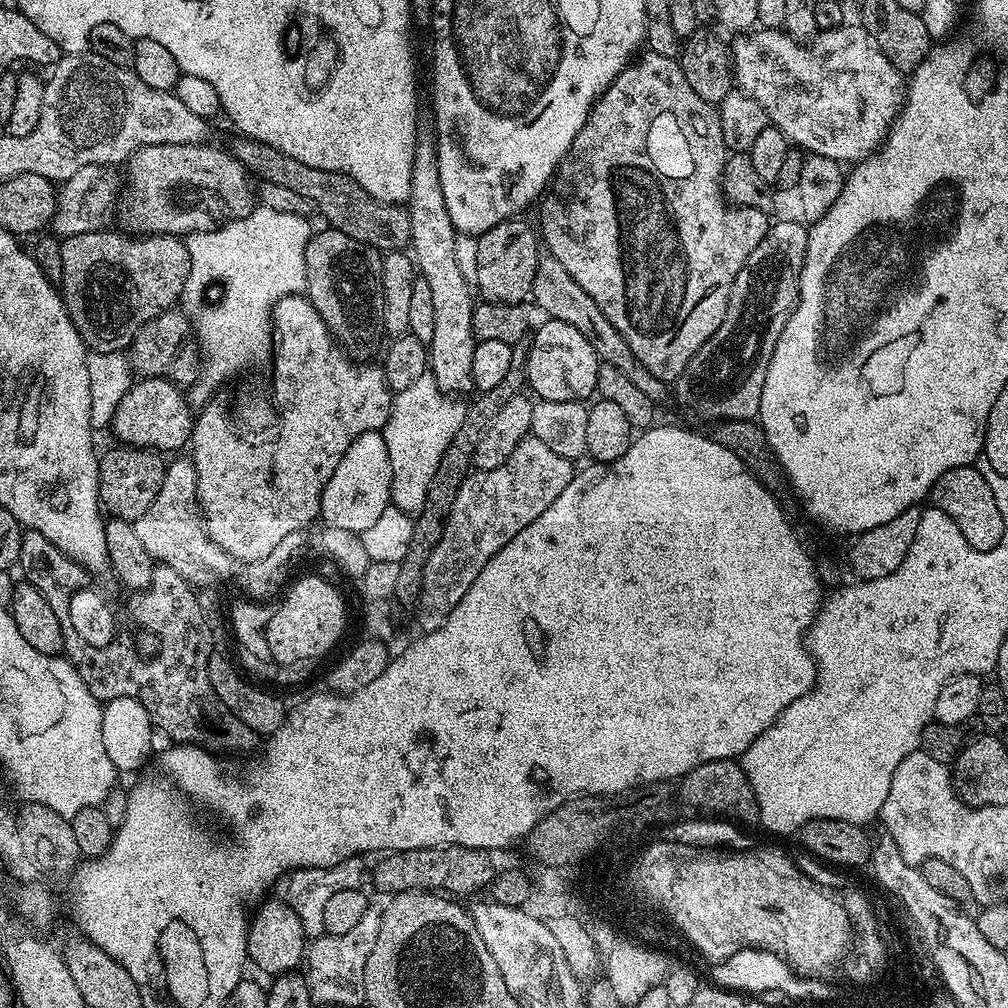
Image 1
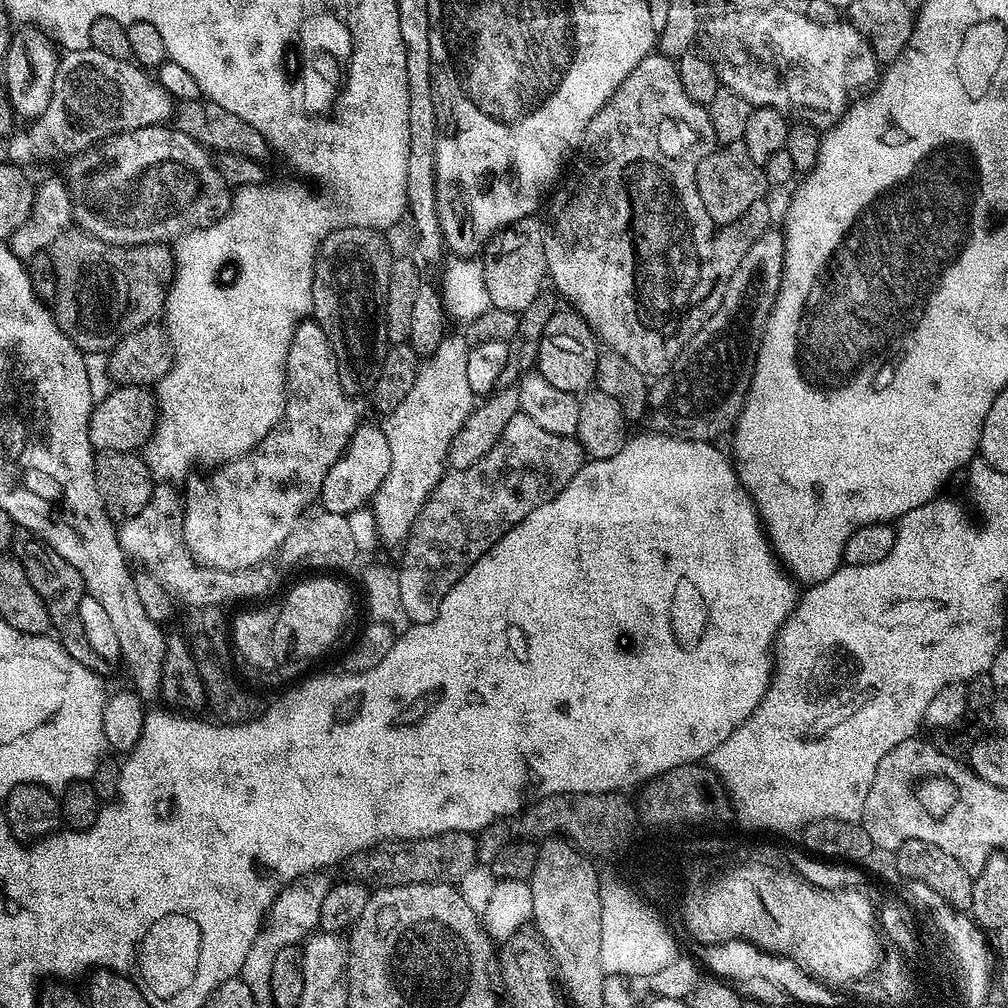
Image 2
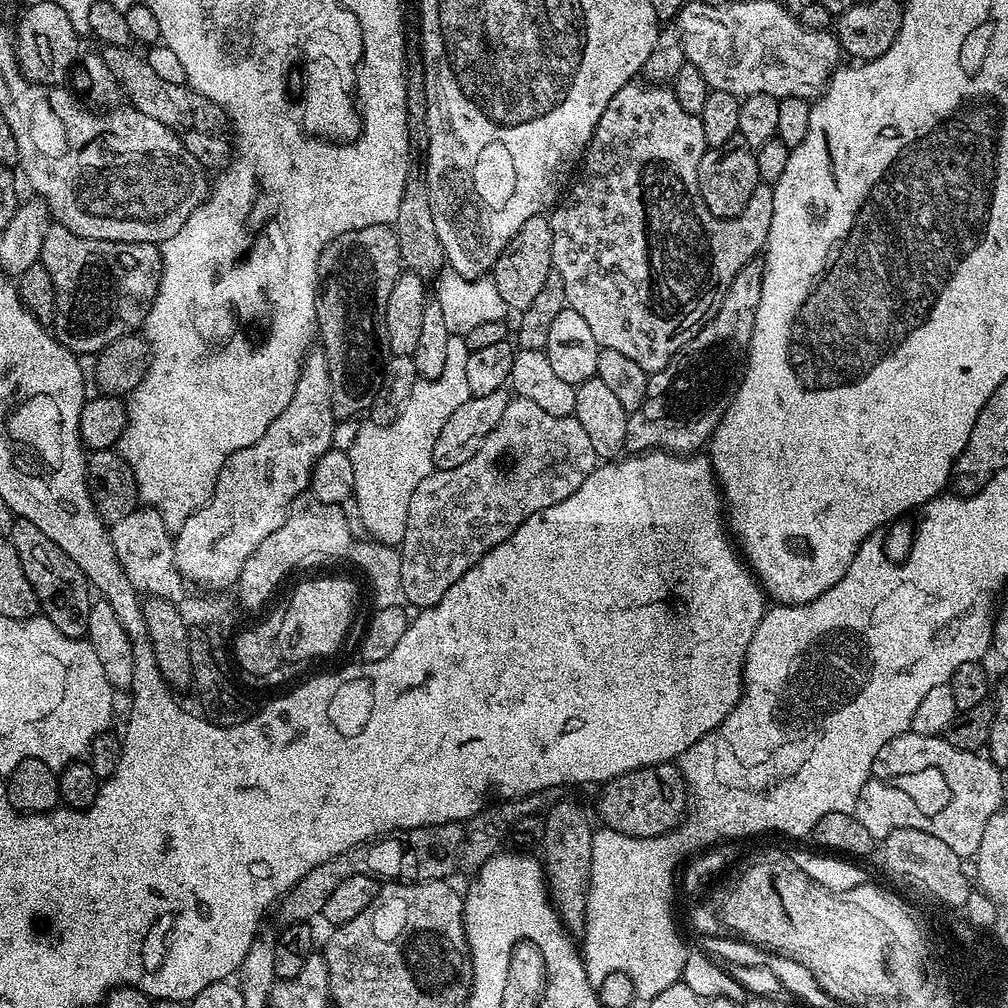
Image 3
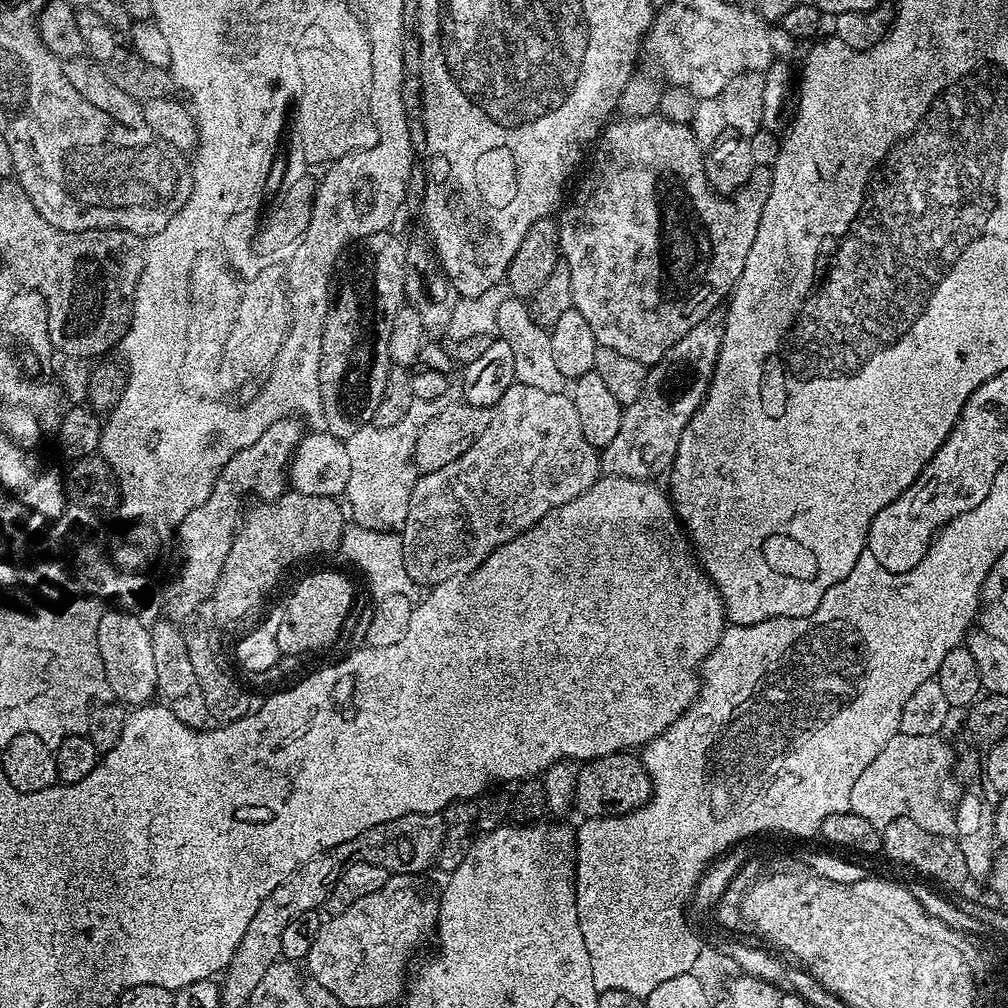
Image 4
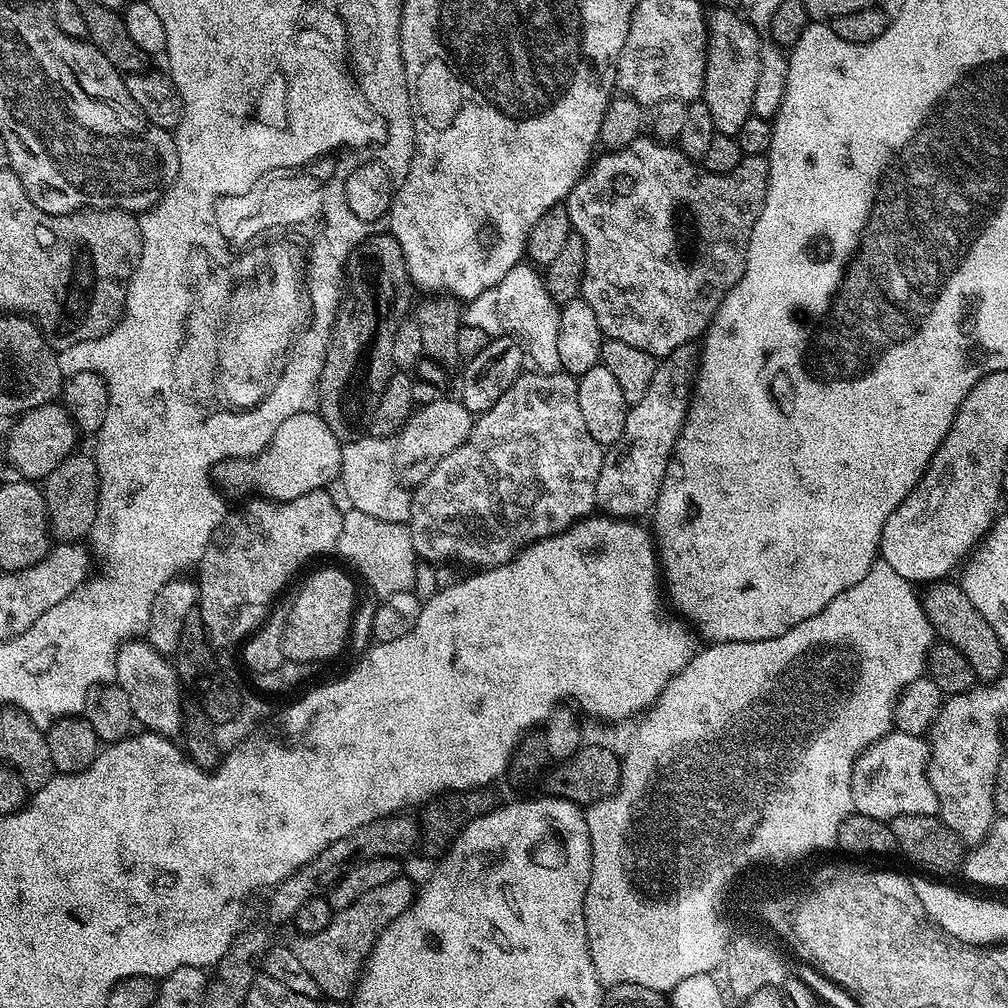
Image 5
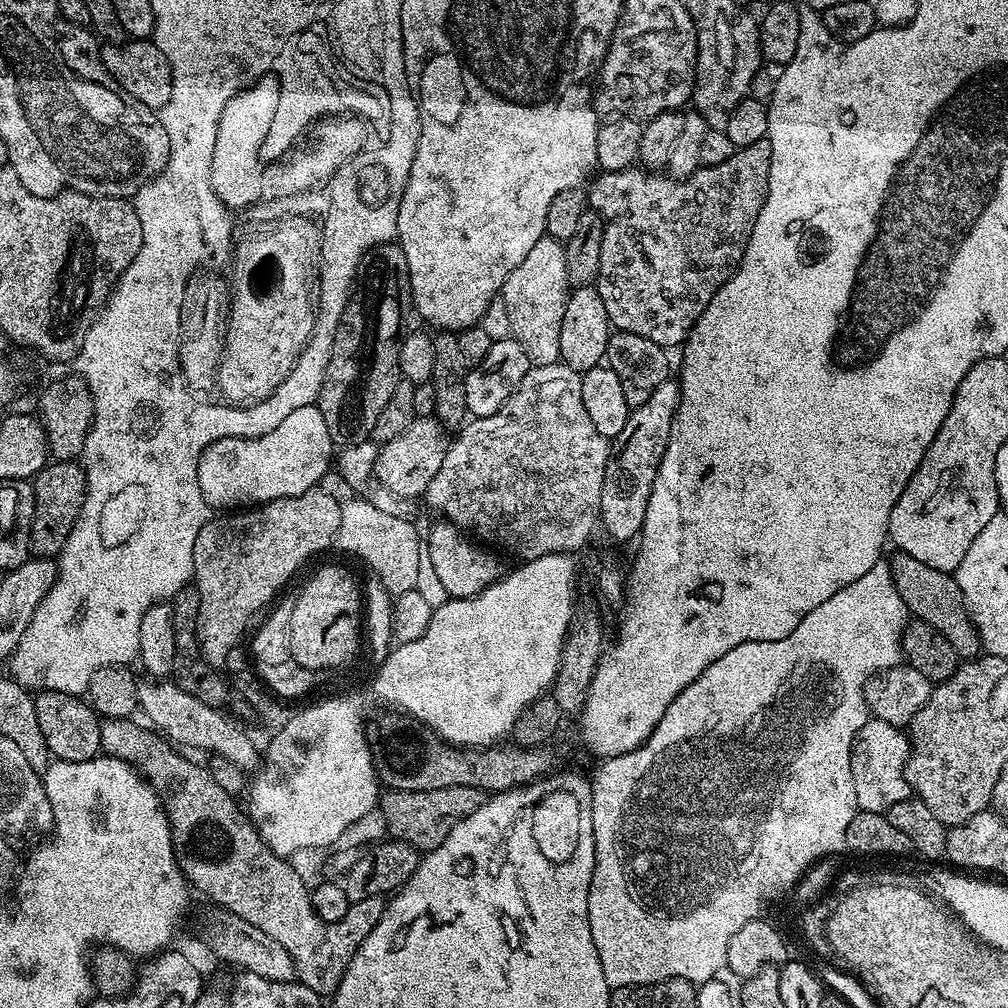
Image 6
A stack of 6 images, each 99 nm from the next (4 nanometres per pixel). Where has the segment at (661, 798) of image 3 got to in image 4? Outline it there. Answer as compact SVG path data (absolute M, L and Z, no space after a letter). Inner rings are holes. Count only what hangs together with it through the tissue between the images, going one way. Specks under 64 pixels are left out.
M617 752L613 756L604 756L601 760L592 760L585 763L580 769L577 778L575 811L581 812L584 818L599 818L601 816L624 816L628 812L634 812L647 804L652 796L652 783L648 777L648 772L644 768L644 761L639 755Z

